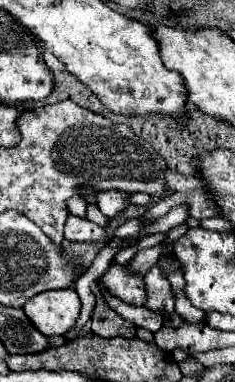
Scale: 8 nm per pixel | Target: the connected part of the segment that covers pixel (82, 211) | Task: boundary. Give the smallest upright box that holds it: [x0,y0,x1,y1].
[68,197,88,219]

